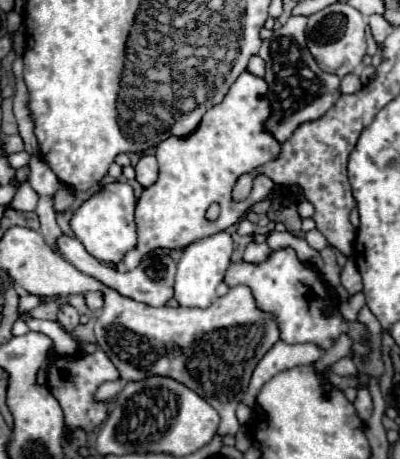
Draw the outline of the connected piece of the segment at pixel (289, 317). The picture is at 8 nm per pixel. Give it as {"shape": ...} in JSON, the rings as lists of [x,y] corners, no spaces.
{"shape":[[[279,248],[273,250],[263,262],[231,262],[231,266],[225,272],[225,284],[229,288],[233,286],[247,286],[253,292],[255,304],[261,312],[267,312],[273,316],[279,338],[287,344],[303,344],[311,342],[317,344],[321,350],[329,350],[335,340],[345,332],[351,336],[351,356],[365,358],[369,356],[369,332],[367,326],[353,320],[345,320],[343,314],[337,308],[333,290],[327,288],[327,284],[321,280],[319,270],[303,264],[293,248]]]}

